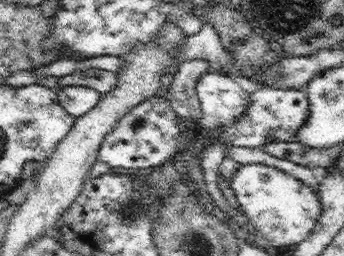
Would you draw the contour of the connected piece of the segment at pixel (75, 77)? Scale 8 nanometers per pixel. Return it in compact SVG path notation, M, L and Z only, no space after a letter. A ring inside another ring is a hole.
M90 68L60 78L54 90L60 92L66 86L76 85L94 88L99 94L104 94L111 92L117 86L117 76L108 70Z

